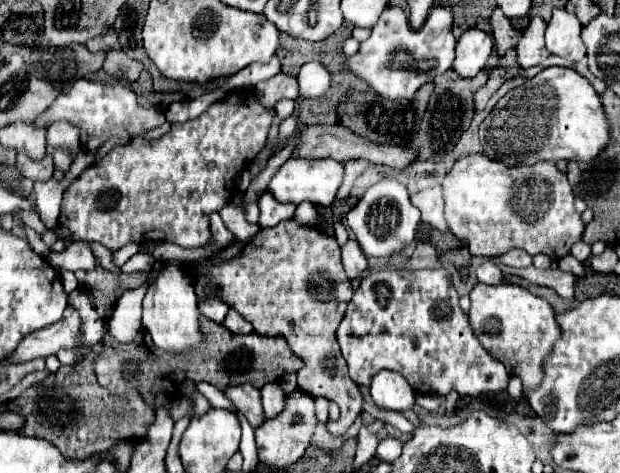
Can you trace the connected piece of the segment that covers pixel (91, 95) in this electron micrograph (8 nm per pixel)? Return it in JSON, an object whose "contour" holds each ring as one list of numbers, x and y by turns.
{"contour":[[78,79,66,93,62,93,46,113,38,115,38,125,48,127,52,121,68,119,80,129,80,143,84,149,94,151,102,143,106,143,110,137,122,137,130,139,136,137,148,129,160,127,166,117,162,111,150,107,144,109,138,105,134,91,125,83,96,83,88,79]]}

